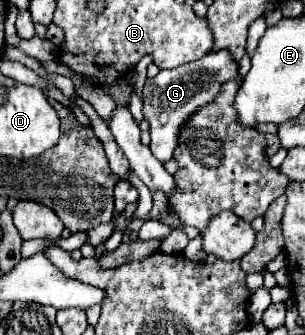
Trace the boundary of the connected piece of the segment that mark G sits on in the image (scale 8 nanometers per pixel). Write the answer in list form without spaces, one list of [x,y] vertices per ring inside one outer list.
[[[212,51],[204,59],[196,63],[188,63],[184,67],[172,71],[160,71],[152,81],[146,81],[144,87],[144,119],[150,121],[150,151],[158,161],[172,159],[174,149],[178,147],[178,135],[184,123],[204,105],[212,103],[218,95],[222,83],[236,79],[238,63],[228,51]]]

